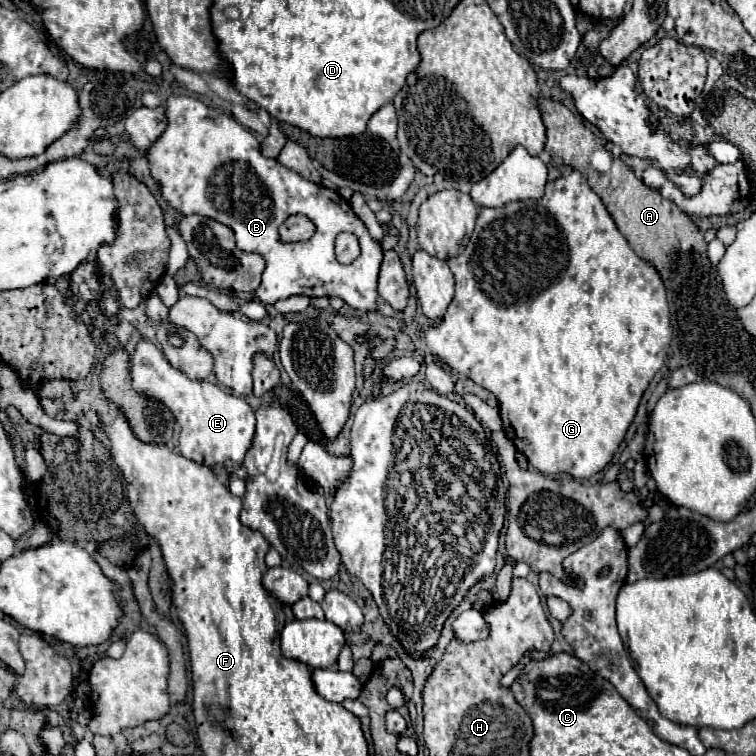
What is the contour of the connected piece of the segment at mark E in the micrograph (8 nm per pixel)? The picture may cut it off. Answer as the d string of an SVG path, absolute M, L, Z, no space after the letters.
M142 337L136 345L136 351L132 355L132 367L130 367L130 377L132 377L132 389L138 391L140 395L164 403L180 423L180 435L178 435L178 447L182 447L182 455L210 467L212 463L222 463L228 467L228 473L234 473L234 467L242 463L242 457L246 455L246 449L250 449L250 441L254 437L254 411L246 403L244 397L236 397L232 393L226 393L220 389L216 383L208 381L192 381L188 379L182 371L174 369L164 353L146 337Z

